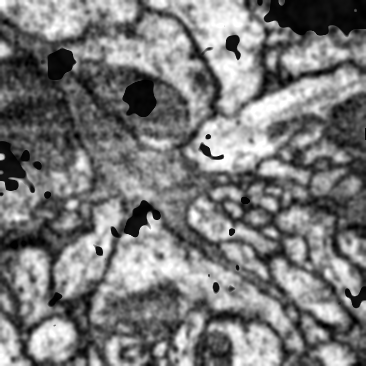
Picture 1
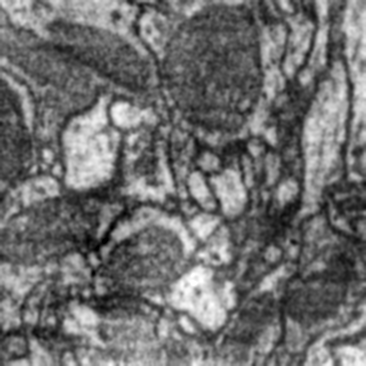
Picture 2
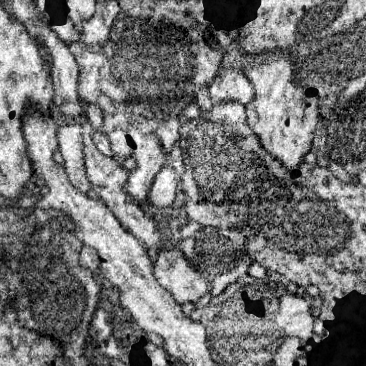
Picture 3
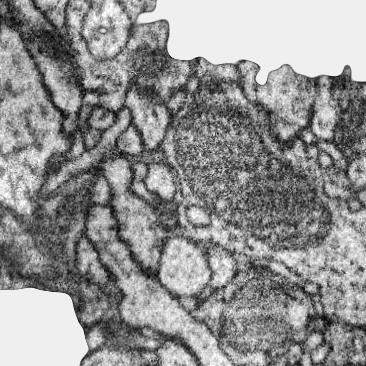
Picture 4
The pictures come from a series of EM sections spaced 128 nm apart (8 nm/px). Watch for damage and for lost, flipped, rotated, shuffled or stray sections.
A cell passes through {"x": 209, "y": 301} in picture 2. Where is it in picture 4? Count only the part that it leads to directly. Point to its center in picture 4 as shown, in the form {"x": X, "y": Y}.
{"x": 184, "y": 269}

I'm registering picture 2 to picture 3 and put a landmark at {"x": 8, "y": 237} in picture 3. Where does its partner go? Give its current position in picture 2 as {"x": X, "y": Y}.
{"x": 357, "y": 237}

